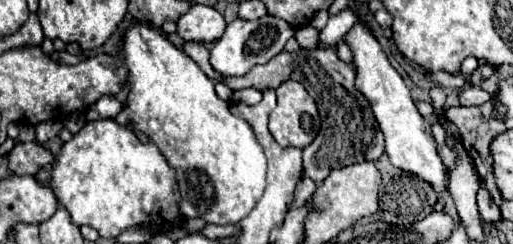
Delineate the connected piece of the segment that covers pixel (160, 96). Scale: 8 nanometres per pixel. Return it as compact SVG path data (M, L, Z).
M147 24L131 26L123 38L123 62L129 70L129 100L115 118L121 126L133 126L149 136L169 164L177 170L177 182L181 190L181 214L183 218L203 218L209 224L237 224L257 204L260 192L266 186L267 158L261 144L255 138L251 124L239 116L233 116L229 104L215 92L213 80L209 80L201 68L175 48L165 36L159 36Z

